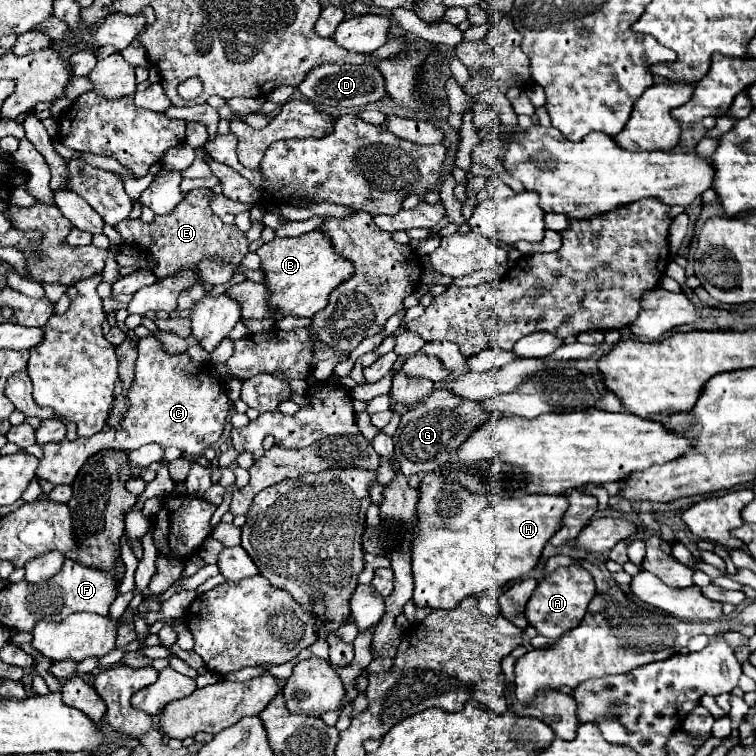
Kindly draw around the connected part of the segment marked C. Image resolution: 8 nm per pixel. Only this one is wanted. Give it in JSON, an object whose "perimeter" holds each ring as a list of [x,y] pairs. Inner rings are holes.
{"perimeter":[[[155,336],[141,338],[137,352],[139,358],[135,364],[135,380],[129,388],[131,404],[121,422],[121,428],[113,430],[105,426],[101,432],[87,438],[43,444],[43,458],[39,460],[37,468],[39,480],[49,480],[51,484],[71,484],[87,456],[103,448],[119,448],[131,452],[143,444],[157,442],[163,448],[175,446],[185,456],[199,456],[221,438],[225,420],[229,416],[229,398],[223,384],[211,378],[205,366],[203,370],[195,366],[187,354],[165,354]]]}

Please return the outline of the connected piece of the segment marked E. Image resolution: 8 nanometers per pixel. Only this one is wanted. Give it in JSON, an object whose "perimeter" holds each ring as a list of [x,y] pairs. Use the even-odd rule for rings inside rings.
{"perimeter":[[[197,188],[185,194],[185,198],[181,200],[179,206],[175,206],[173,212],[165,214],[165,216],[155,216],[155,220],[151,224],[145,224],[141,218],[137,220],[123,220],[115,226],[115,230],[119,232],[119,236],[123,238],[125,244],[129,246],[137,246],[143,248],[143,252],[147,252],[149,256],[155,256],[155,276],[167,278],[171,274],[177,274],[183,268],[195,268],[199,264],[199,260],[203,260],[205,256],[221,256],[225,262],[231,264],[241,264],[241,260],[247,254],[247,238],[245,234],[237,228],[237,226],[227,226],[223,224],[223,220],[219,216],[215,216],[209,208],[209,188]]]}

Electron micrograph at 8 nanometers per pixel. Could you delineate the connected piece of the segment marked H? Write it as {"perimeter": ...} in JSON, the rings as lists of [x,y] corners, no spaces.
{"perimeter":[[[439,472],[425,474],[419,486],[417,500],[417,532],[413,536],[413,602],[429,608],[455,608],[463,598],[475,596],[487,588],[501,588],[505,582],[519,580],[531,572],[541,556],[543,546],[559,530],[561,516],[569,506],[565,494],[525,494],[525,496],[495,496],[471,494],[457,482],[449,482]]]}

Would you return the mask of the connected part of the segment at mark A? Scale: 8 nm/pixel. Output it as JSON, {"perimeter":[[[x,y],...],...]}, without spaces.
{"perimeter":[[[571,564],[565,568],[557,568],[557,572],[553,572],[551,576],[547,576],[539,582],[535,596],[531,596],[531,600],[527,602],[525,618],[541,636],[557,640],[559,636],[563,636],[567,630],[575,628],[583,620],[587,606],[595,594],[597,594],[595,582],[583,566]]]}

